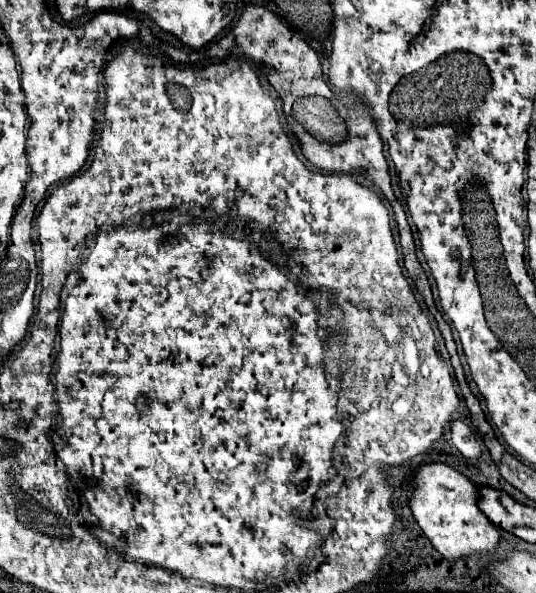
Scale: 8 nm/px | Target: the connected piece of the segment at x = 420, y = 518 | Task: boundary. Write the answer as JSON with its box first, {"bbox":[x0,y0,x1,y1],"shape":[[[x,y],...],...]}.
{"bbox":[408,462,500,560],"shape":[[[432,462],[422,464],[414,472],[414,492],[408,500],[408,506],[432,546],[446,560],[456,560],[474,552],[494,552],[500,540],[496,526],[480,512],[476,500],[478,490],[466,476],[462,476],[448,464]]]}

